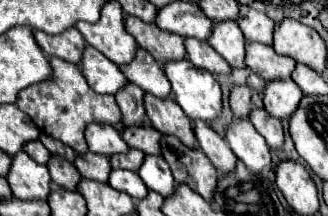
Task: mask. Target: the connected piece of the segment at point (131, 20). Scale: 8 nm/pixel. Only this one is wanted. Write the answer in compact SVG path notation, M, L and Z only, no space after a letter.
M125 16L125 30L137 40L141 48L147 48L147 52L151 52L159 64L185 58L183 38L177 34L165 32L155 24L147 24L135 16Z

